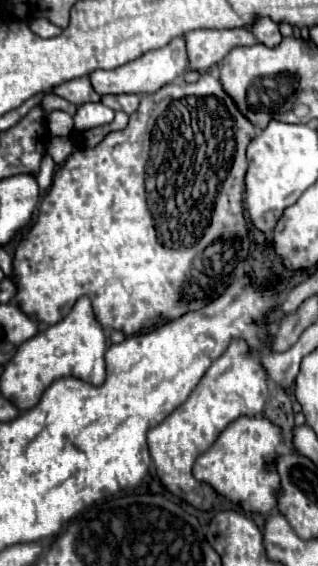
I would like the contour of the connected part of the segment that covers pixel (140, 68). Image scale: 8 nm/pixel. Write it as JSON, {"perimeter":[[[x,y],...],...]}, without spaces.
{"perimeter":[[[176,37],[174,41],[170,41],[168,47],[144,53],[142,57],[138,57],[138,59],[134,59],[118,69],[110,69],[110,71],[96,69],[88,77],[90,77],[94,91],[100,97],[104,97],[104,95],[130,95],[130,93],[132,95],[146,95],[146,93],[156,93],[160,87],[172,83],[186,69],[188,69],[188,57],[186,57],[186,49],[184,49],[184,39]]]}

